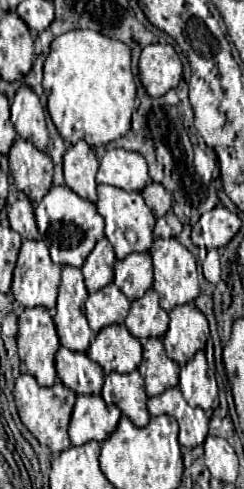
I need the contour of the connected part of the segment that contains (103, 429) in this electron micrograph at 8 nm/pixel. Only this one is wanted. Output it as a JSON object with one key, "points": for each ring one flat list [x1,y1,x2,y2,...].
{"points":[[80,395,76,399,70,419,72,445,84,445,88,441,104,441,115,431,122,416,116,405,108,405,100,395]]}

